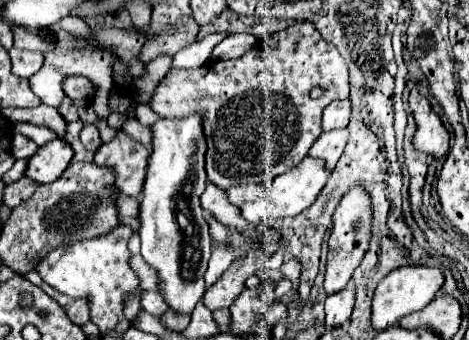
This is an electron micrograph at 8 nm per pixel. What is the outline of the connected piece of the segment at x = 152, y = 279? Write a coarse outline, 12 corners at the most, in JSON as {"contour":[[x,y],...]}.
{"contour":[[141,254],[130,259],[144,289],[160,291],[160,277]]}

